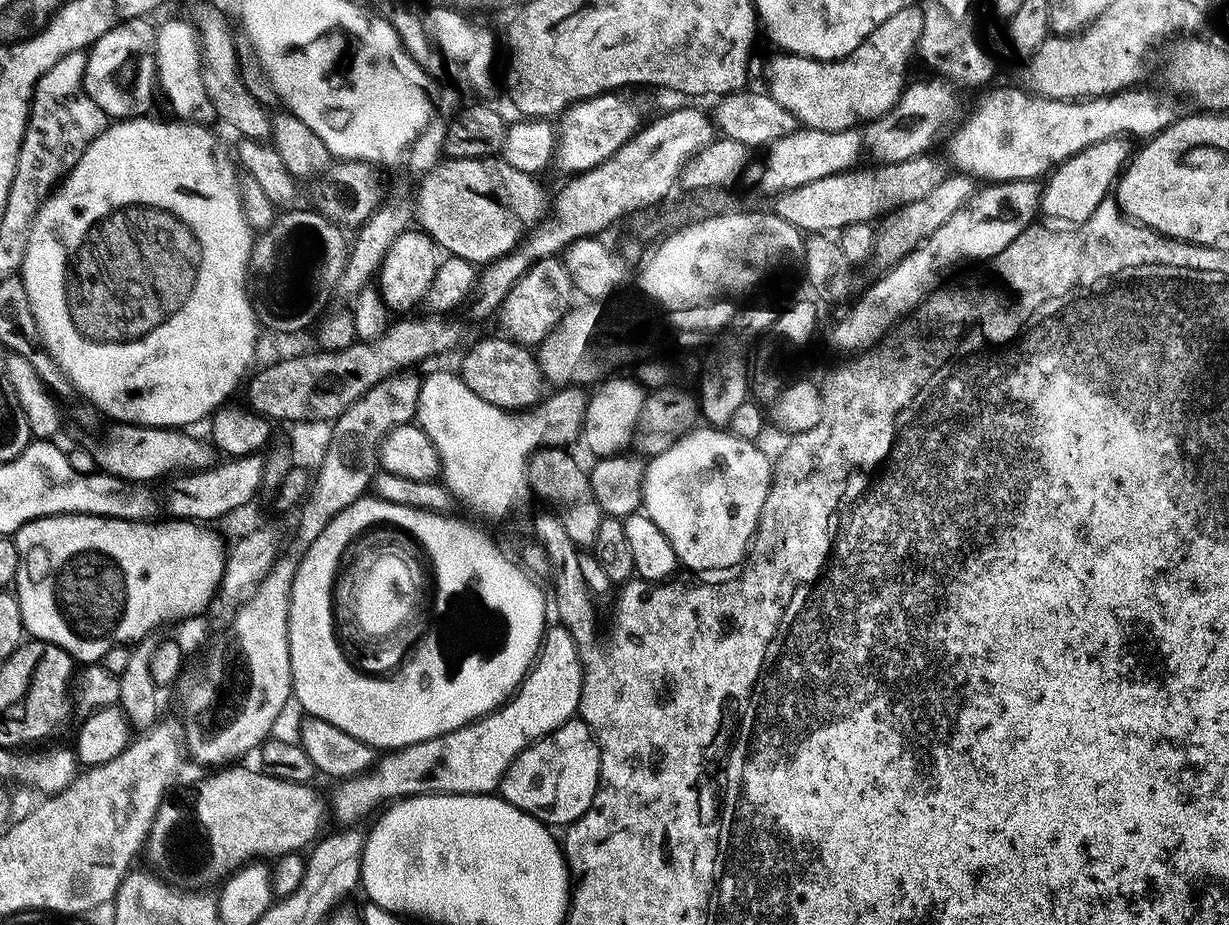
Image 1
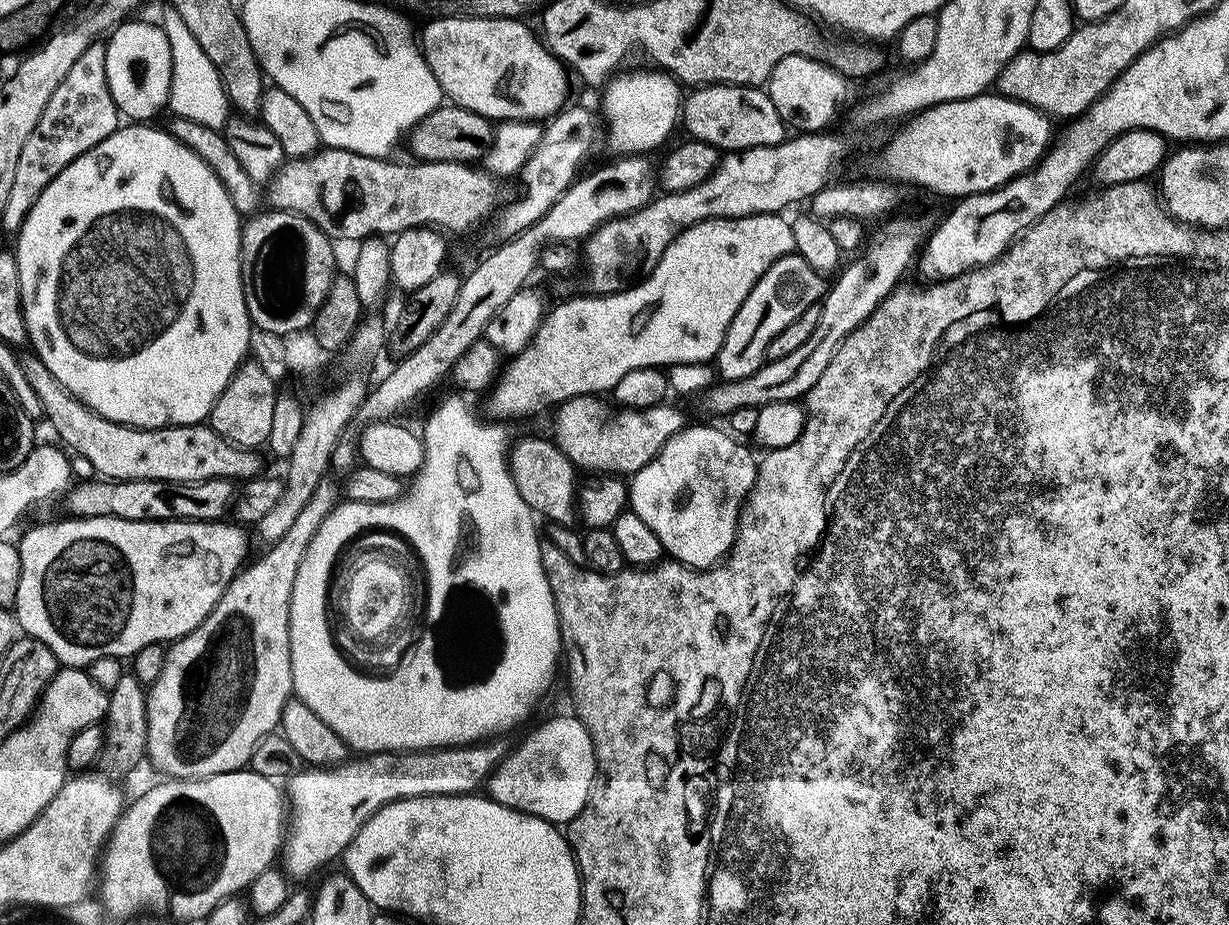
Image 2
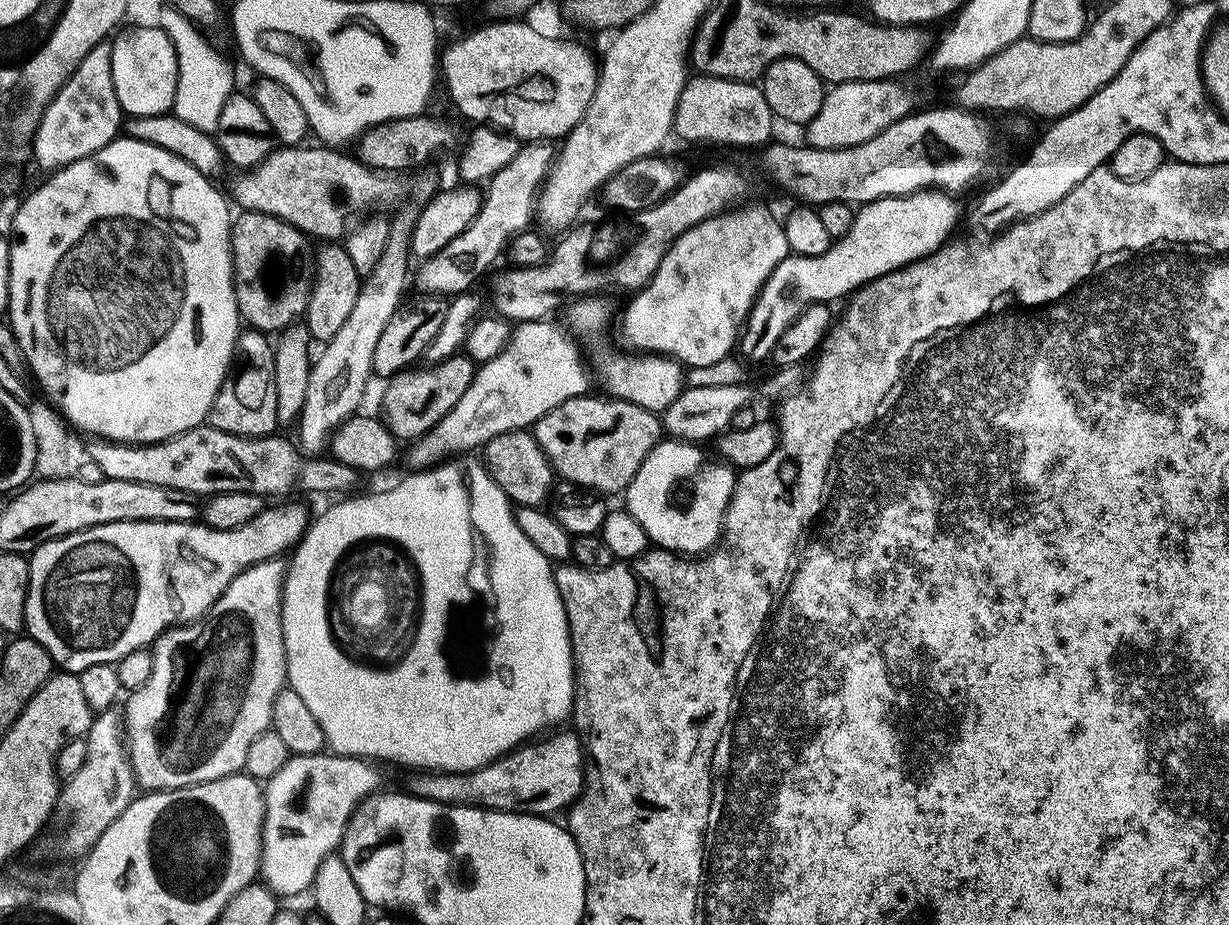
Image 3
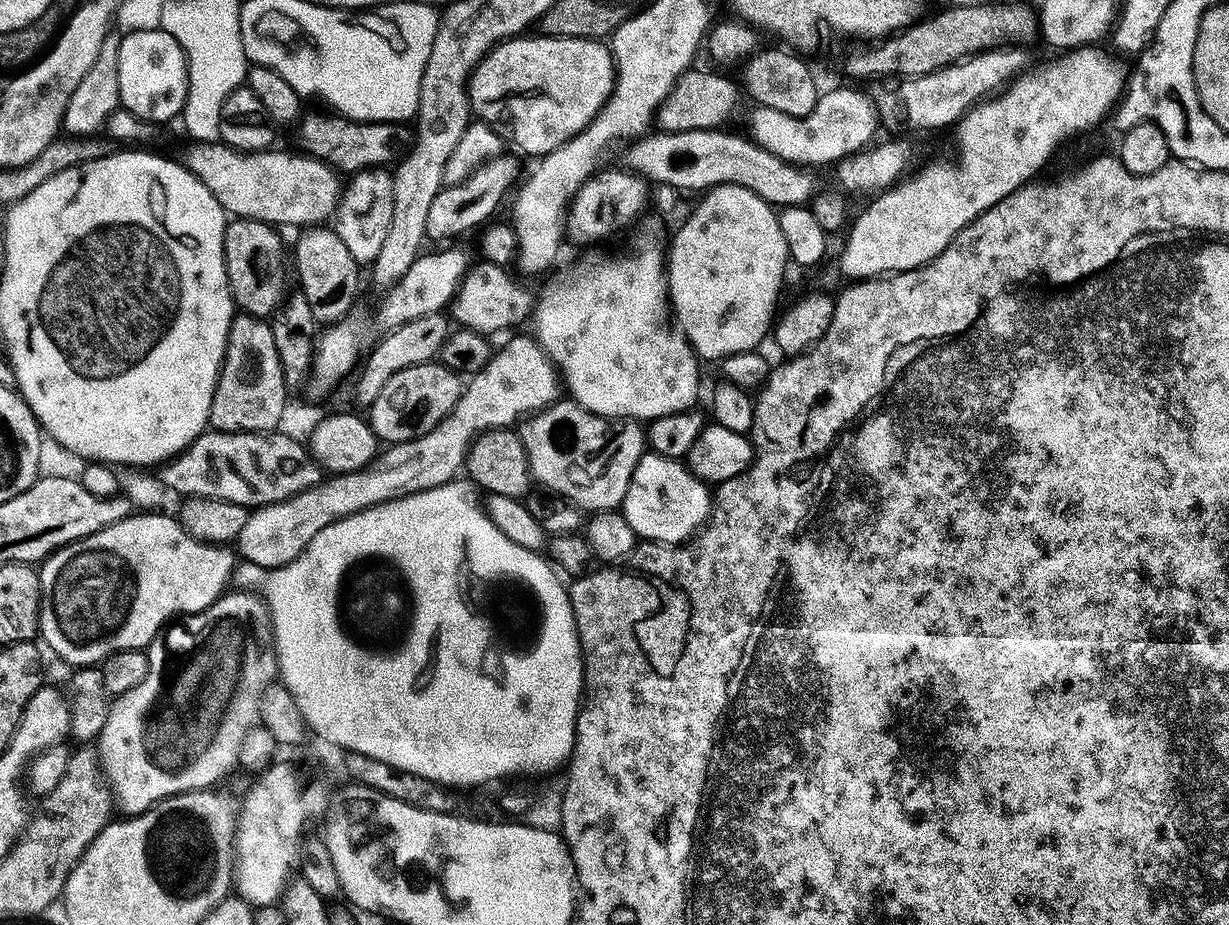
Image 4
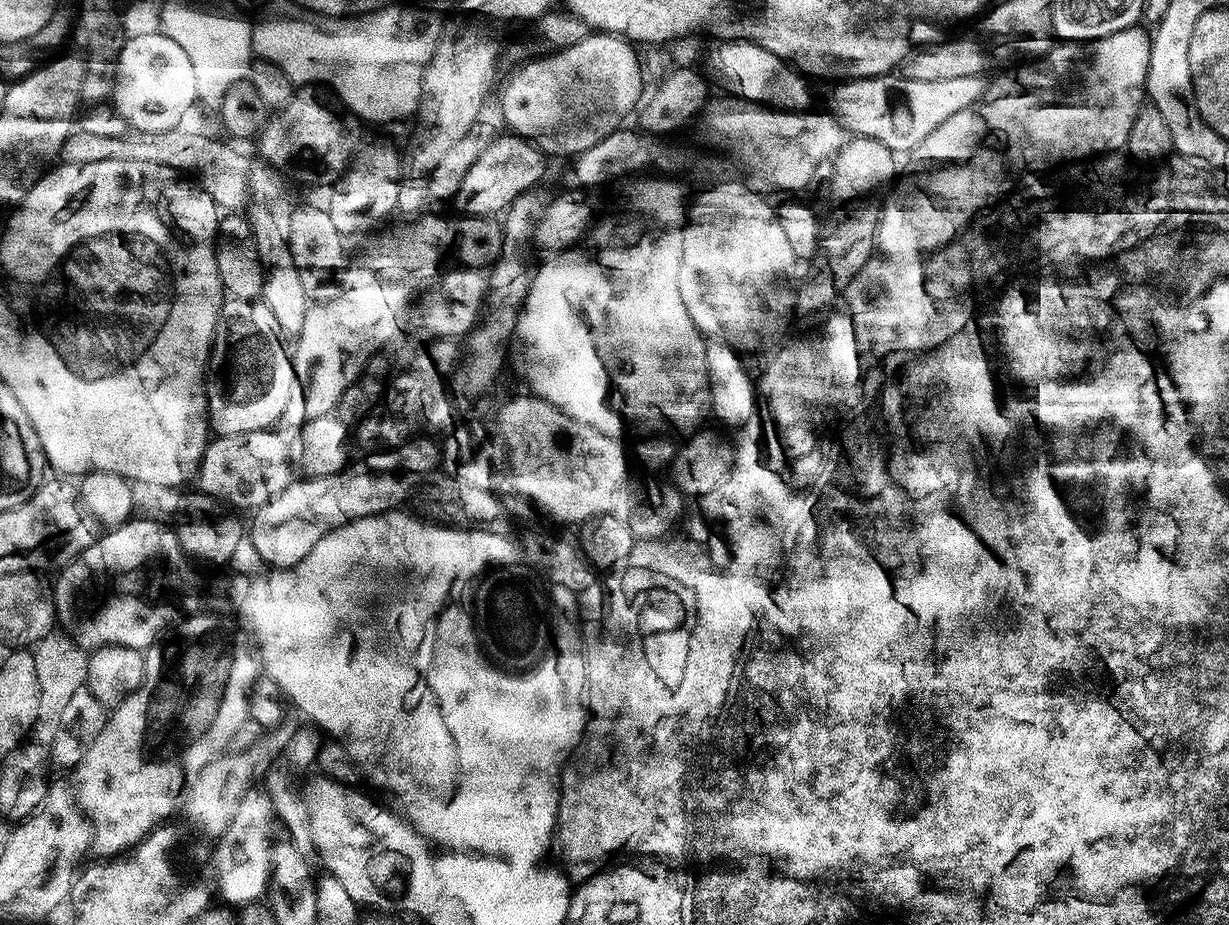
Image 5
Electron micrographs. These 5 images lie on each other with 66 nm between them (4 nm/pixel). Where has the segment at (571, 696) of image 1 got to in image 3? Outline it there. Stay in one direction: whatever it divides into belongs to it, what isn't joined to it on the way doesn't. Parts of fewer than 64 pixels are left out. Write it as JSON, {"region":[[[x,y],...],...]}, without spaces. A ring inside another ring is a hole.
{"region":[[[339,754],[293,755],[289,763],[267,781],[262,880],[277,897],[296,896],[307,888],[309,891],[315,885],[316,875],[324,859],[343,845],[345,835],[353,823],[352,815],[355,814],[360,800],[366,799],[380,784],[380,776],[371,766],[373,767],[371,763],[363,759]]]}

